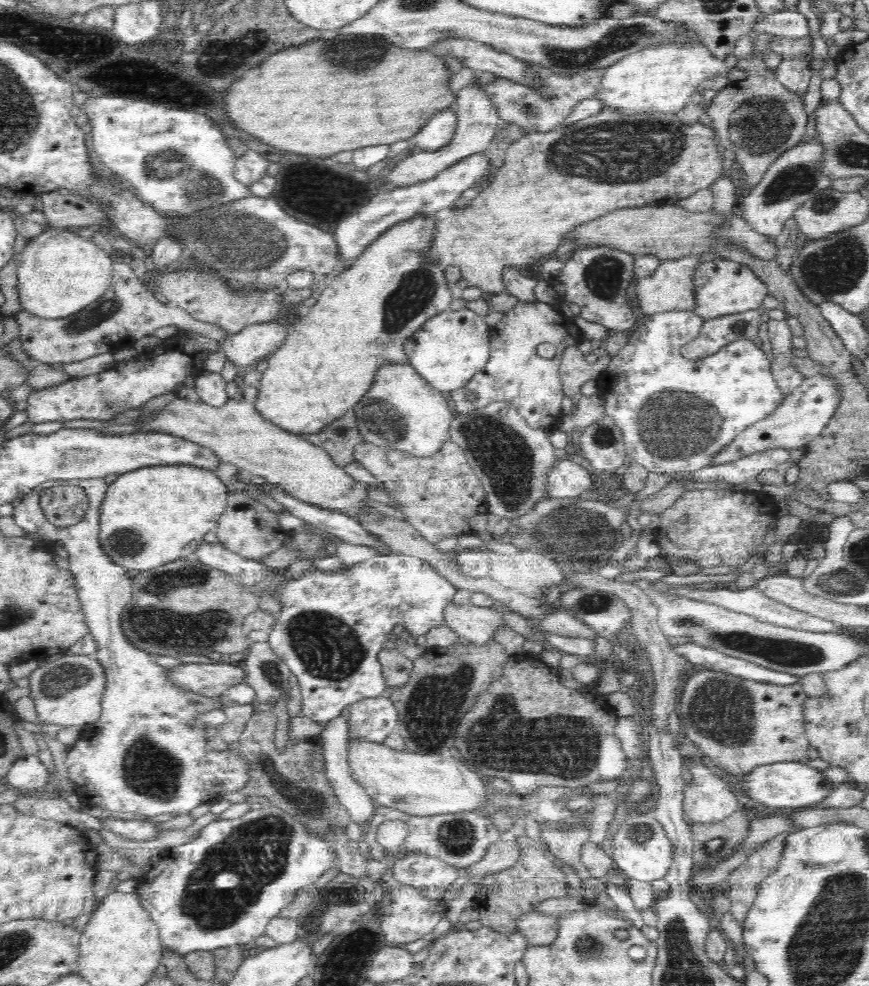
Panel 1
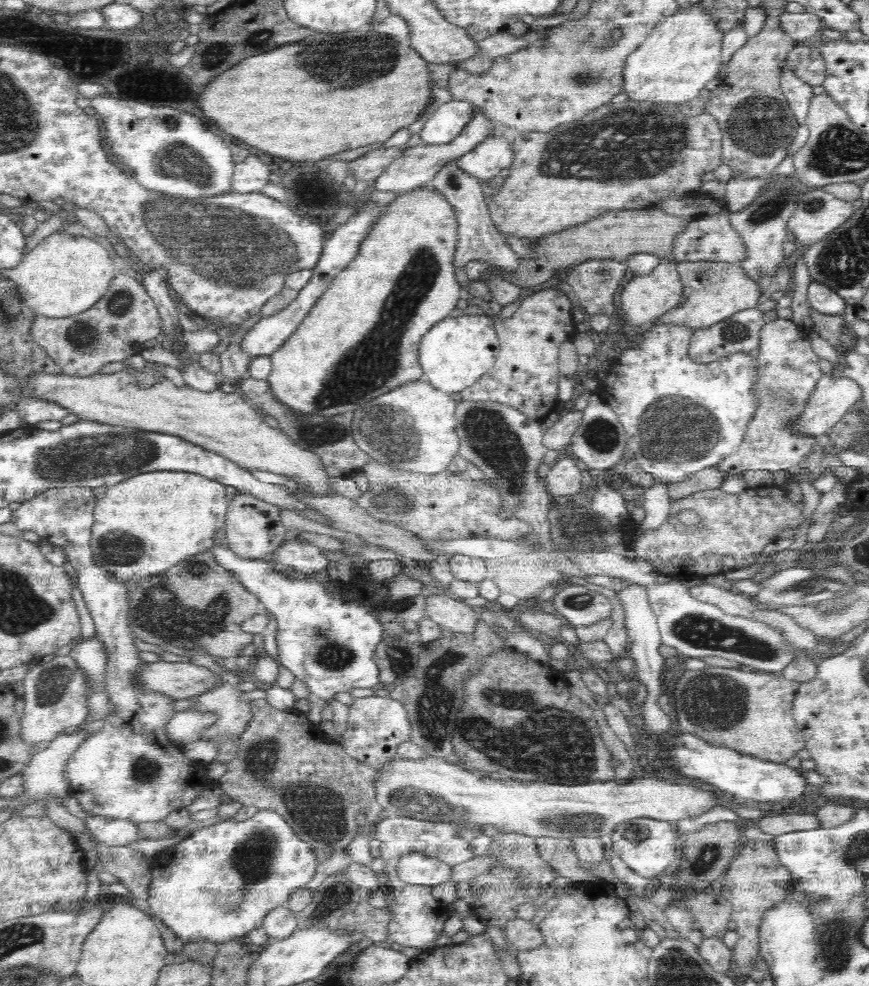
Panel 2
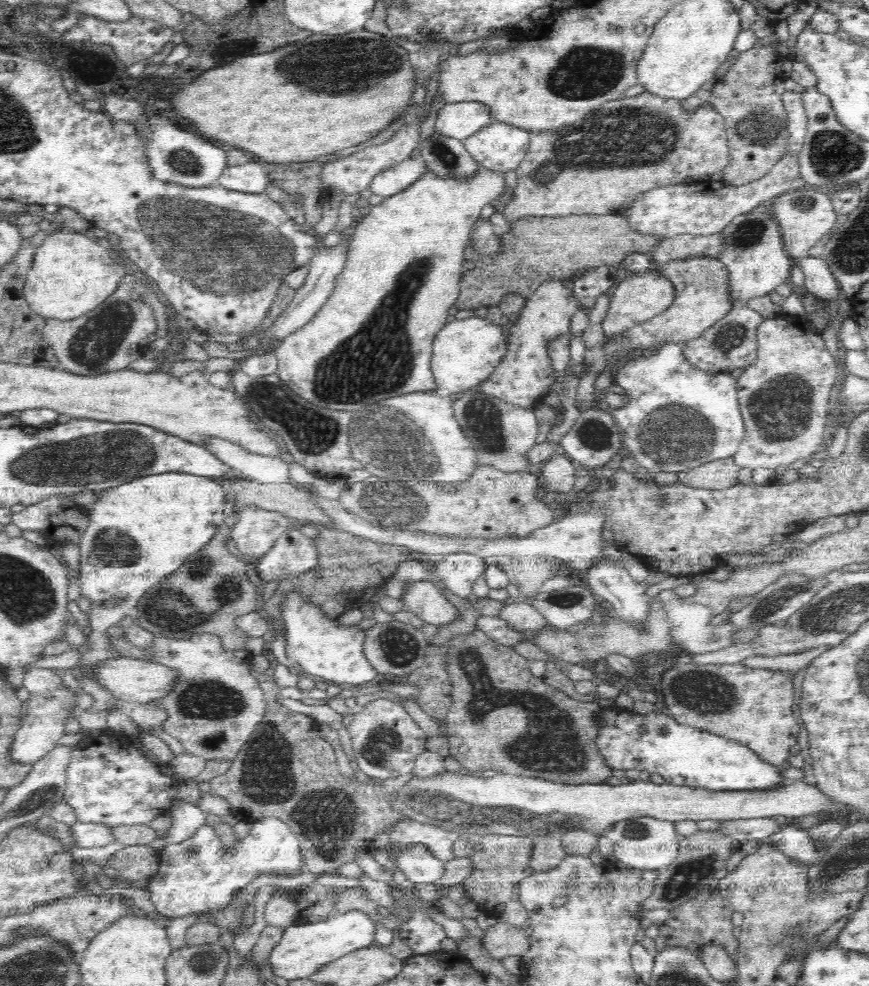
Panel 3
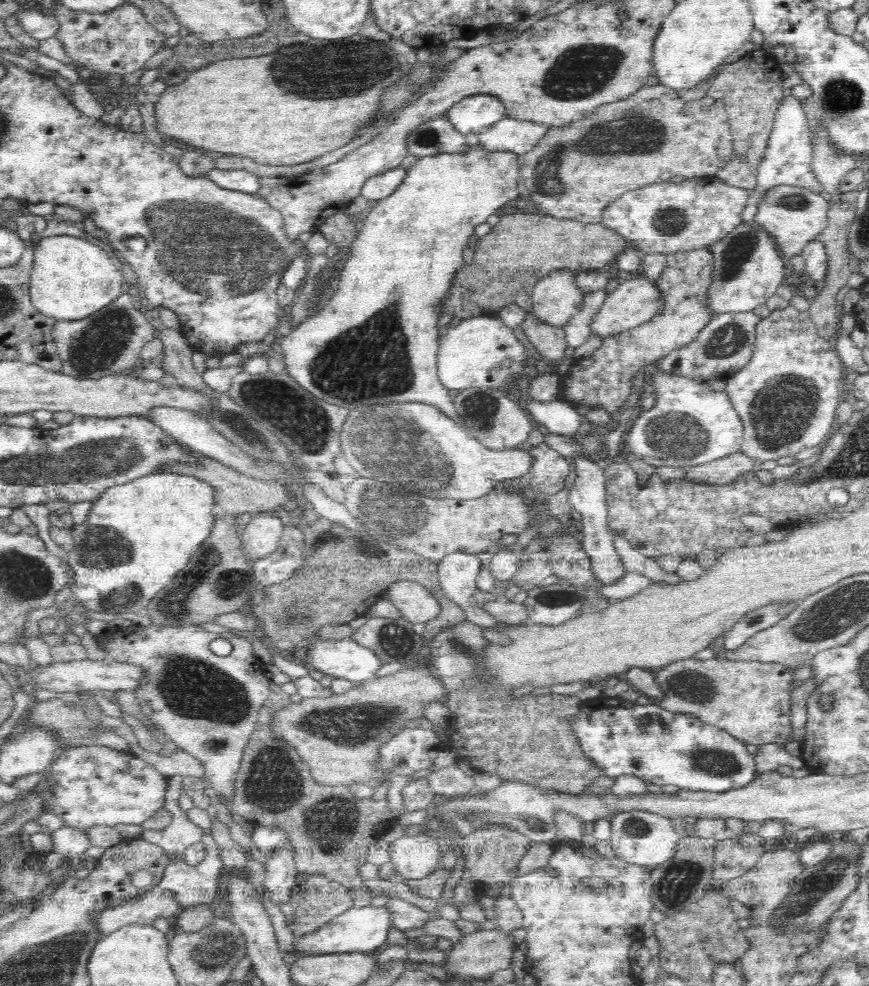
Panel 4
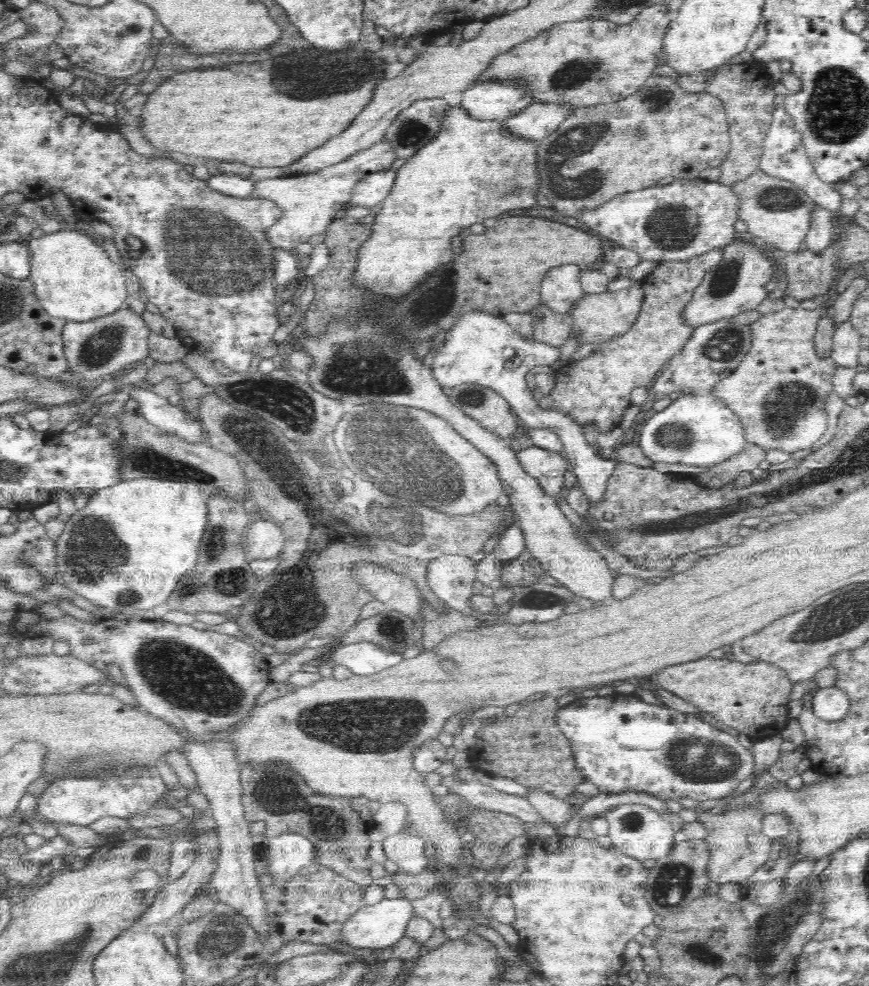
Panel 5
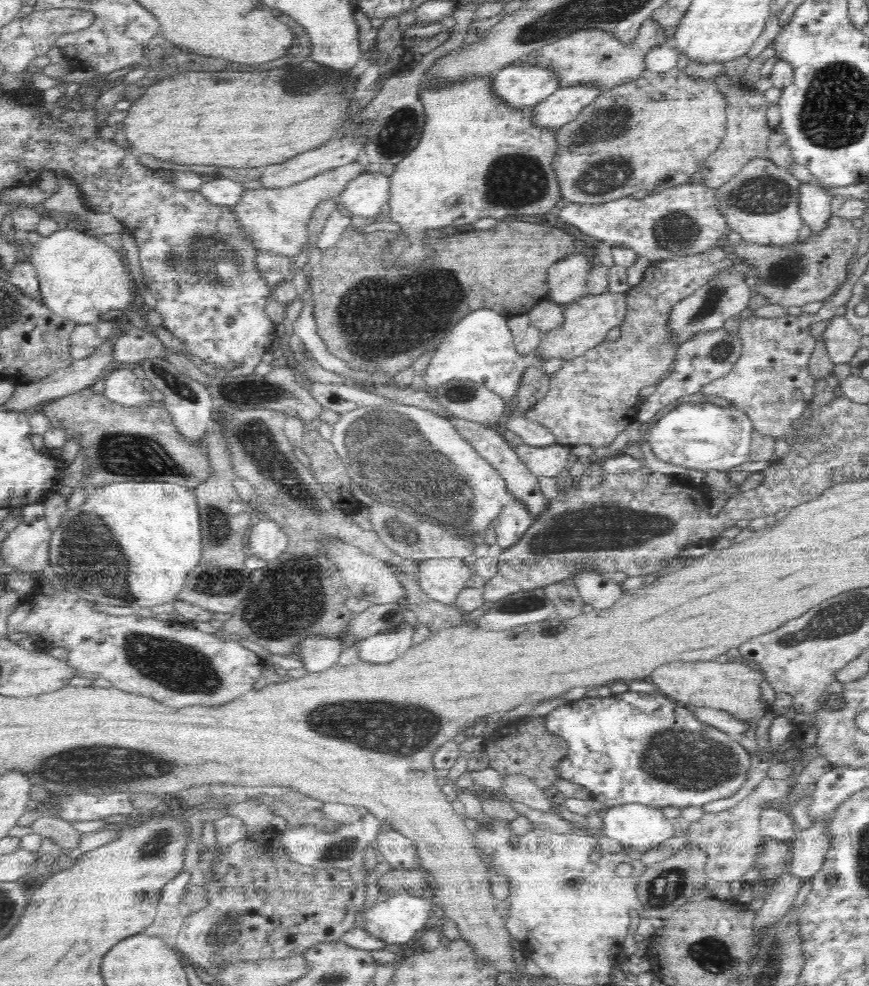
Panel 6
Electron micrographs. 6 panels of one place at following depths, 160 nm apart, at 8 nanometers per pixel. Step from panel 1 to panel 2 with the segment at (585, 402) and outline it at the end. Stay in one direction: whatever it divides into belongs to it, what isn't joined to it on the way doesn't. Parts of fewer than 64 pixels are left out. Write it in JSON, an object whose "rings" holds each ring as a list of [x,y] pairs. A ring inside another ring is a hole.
{"rings":[[[567,407],[561,409],[562,417],[554,424],[548,432],[544,434],[544,447],[548,450],[562,451],[574,436],[574,432],[578,430],[578,426],[582,424],[583,411],[576,410],[575,407]]]}

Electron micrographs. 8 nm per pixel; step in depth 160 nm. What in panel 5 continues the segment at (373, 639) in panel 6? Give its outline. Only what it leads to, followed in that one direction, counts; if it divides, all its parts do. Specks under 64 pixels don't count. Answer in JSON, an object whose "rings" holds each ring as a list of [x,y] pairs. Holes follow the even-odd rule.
{"rings":[[[360,641],[350,644],[340,644],[332,649],[330,662],[334,665],[344,665],[354,674],[366,676],[374,674],[398,664],[402,660],[400,654],[386,650],[378,643]]]}

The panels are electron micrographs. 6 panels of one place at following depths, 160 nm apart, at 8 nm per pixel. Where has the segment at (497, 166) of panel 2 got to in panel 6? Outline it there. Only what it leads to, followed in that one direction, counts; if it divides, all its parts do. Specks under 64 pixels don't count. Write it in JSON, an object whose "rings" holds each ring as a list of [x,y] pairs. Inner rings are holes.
{"rings":[[[588,84],[556,90],[544,102],[534,106],[534,123],[546,129],[558,130],[563,124],[572,122],[600,94],[599,88]]]}

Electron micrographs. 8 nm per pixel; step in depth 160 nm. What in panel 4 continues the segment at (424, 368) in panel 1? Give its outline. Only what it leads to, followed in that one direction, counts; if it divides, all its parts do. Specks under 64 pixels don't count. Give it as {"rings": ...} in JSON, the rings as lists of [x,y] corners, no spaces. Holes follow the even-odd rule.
{"rings":[[[473,316],[459,322],[448,330],[439,340],[437,352],[437,369],[439,379],[451,392],[467,388],[500,388],[506,384],[510,388],[512,384],[518,386],[516,378],[502,380],[502,376],[508,376],[508,364],[518,362],[524,364],[528,358],[528,350],[520,344],[518,338],[512,333],[512,329],[506,326],[501,319],[493,316]]]}

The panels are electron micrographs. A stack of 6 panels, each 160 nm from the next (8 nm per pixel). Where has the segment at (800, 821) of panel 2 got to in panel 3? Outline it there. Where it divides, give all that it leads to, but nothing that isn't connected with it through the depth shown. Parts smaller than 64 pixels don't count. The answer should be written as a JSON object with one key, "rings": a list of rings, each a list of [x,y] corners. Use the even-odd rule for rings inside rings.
{"rings":[[[770,817],[720,821],[716,829],[727,834],[737,844],[746,840],[768,840],[776,831],[786,826],[788,824],[779,824],[774,817]]]}

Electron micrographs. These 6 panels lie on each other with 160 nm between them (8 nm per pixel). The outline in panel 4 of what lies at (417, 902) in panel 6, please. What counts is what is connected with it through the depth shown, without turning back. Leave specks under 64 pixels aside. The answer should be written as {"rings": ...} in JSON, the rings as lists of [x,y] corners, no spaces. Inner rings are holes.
{"rings":[[[373,905],[353,907],[336,916],[313,934],[305,935],[300,939],[295,937],[296,945],[293,951],[301,952],[301,957],[298,960],[321,954],[376,953],[386,946],[390,928],[393,928],[393,919],[386,906],[382,908],[374,908]]]}

